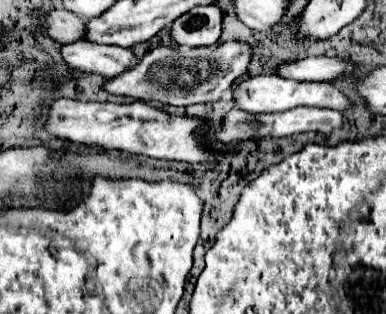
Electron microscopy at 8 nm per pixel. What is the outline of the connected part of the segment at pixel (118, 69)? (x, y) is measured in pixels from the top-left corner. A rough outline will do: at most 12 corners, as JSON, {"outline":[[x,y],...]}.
{"outline":[[75,42],[61,48],[77,70],[119,76],[133,68],[131,48]]}

